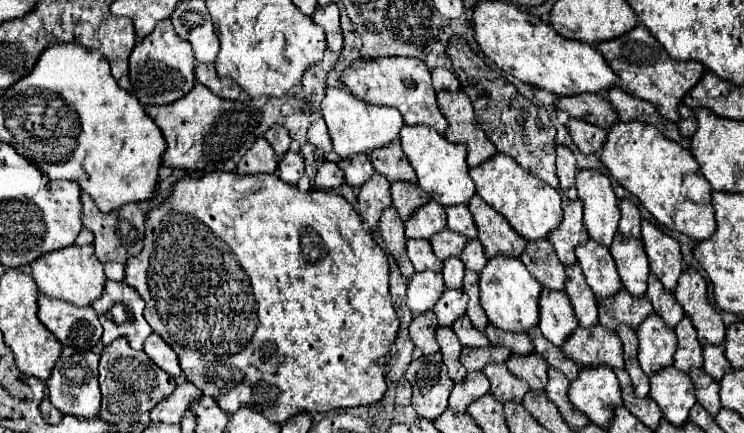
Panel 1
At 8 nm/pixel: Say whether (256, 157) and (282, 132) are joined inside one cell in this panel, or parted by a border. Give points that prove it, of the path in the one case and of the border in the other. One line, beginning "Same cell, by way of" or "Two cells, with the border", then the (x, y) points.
Two cells, with the border (264, 136), (265, 140), (268, 141), (268, 143), (274, 148), (274, 151), (277, 153), (277, 156), (281, 158)

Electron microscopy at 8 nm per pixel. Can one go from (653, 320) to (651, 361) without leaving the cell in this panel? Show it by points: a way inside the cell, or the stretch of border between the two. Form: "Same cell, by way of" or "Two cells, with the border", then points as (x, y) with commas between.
Same cell, by way of (645, 337)

